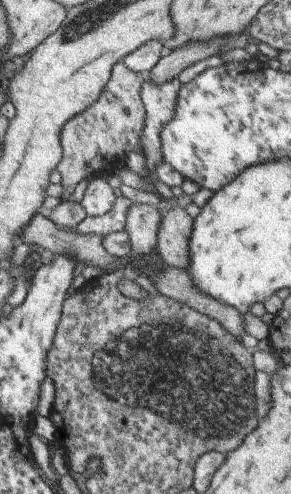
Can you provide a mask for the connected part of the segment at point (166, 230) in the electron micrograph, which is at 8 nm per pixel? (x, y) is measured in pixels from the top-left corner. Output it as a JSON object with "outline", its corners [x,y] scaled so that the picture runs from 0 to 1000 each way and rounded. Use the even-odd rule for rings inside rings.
{"outline":[[[598,417],[560,427],[536,478],[536,510],[557,522],[567,538],[605,545],[646,543],[646,490],[663,443],[636,423]]]}

